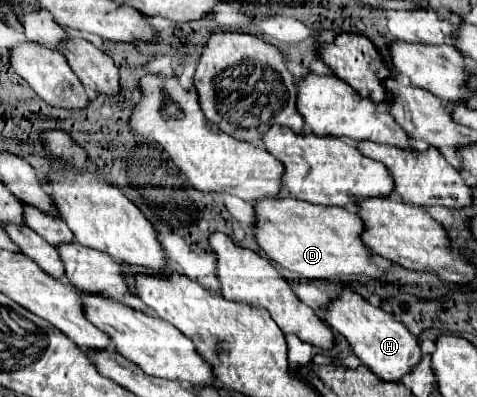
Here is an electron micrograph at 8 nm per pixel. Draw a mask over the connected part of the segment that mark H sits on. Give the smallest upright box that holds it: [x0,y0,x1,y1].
[323,289,423,381]

